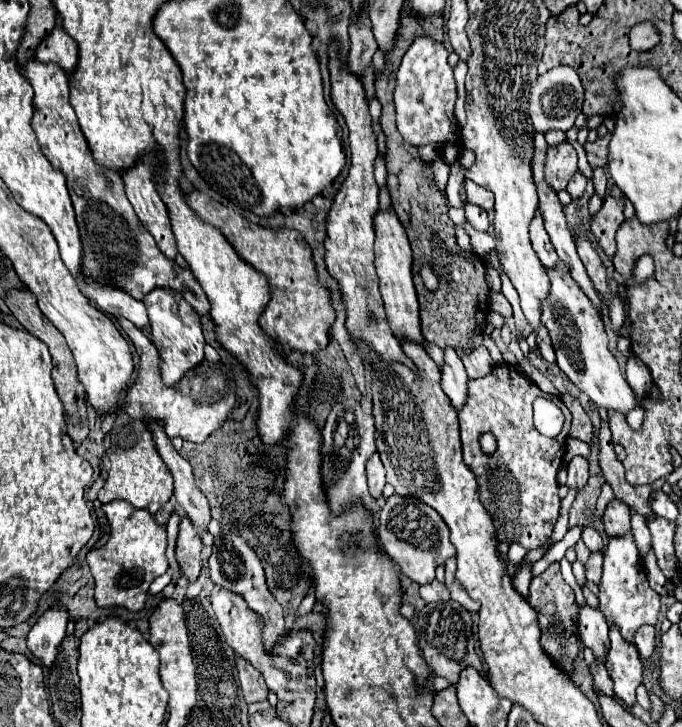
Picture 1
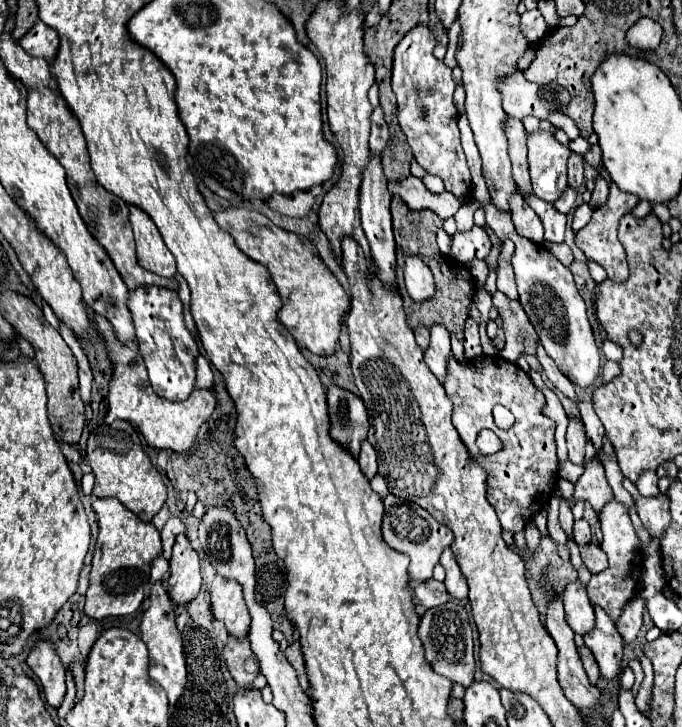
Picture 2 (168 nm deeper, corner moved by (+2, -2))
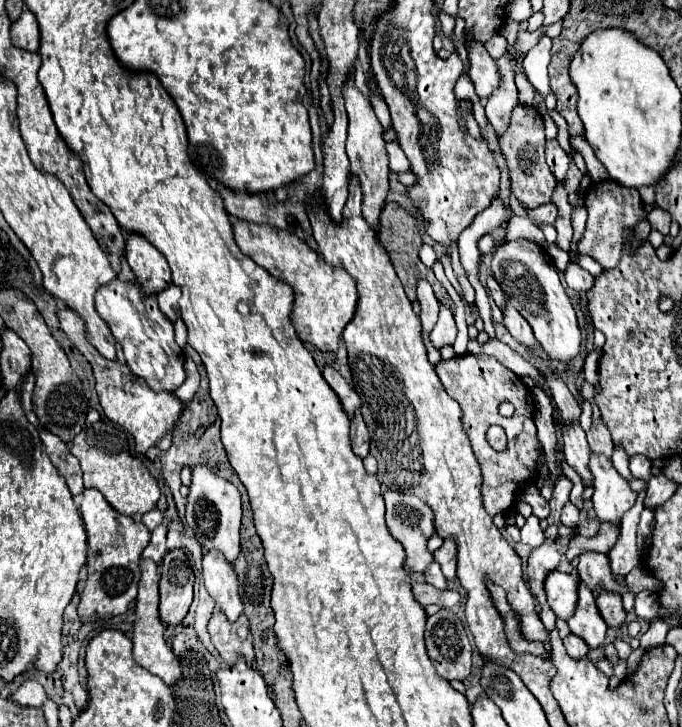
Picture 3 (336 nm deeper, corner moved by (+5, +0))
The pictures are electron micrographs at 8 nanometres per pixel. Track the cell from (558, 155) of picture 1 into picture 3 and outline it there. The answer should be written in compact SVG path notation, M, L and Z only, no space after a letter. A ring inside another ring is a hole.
M517 106L511 116L511 130L505 136L499 136L499 146L505 156L505 162L511 172L511 186L515 196L529 208L537 208L541 204L551 202L551 194L557 186L557 180L551 168L545 162L545 128L541 114L531 106Z

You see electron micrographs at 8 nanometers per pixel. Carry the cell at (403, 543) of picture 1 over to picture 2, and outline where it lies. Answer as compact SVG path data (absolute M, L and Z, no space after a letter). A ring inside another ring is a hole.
M388 494L384 498L382 534L384 534L384 540L388 546L410 556L408 572L410 572L410 578L414 578L418 582L426 582L428 578L432 578L432 570L438 564L442 550L446 546L450 546L454 540L454 534L446 526L436 522L424 508L420 508L418 504L412 504L410 500L400 500L394 494Z

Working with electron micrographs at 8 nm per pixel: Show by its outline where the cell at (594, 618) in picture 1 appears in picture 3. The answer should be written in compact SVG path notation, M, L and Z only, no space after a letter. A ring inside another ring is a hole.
M576 557L572 561L573 572L563 574L563 572L555 570L553 574L549 574L549 578L545 582L549 606L553 606L553 612L563 620L571 618L577 610L577 598L579 598L577 592L579 592L579 584L581 584L581 578L577 572L578 563L579 558Z

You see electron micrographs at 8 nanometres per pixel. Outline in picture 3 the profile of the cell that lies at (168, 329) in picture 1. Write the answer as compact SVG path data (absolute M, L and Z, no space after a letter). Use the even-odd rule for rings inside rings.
M123 260L121 274L113 282L97 290L95 306L101 318L113 330L117 342L123 346L125 360L131 372L141 376L151 390L173 392L185 382L183 350L175 342L173 322L161 312L157 294L149 294L149 296L143 294L137 276L133 274L133 270L127 266L125 260Z

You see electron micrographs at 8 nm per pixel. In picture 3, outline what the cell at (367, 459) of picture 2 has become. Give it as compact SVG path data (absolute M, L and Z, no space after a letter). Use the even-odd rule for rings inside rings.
M357 412L355 418L351 420L351 442L353 442L353 452L359 458L365 458L369 454L369 432L361 418L361 412Z

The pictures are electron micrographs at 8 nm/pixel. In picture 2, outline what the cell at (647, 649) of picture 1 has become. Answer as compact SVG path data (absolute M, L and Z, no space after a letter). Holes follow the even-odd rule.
M634 596L634 600L630 600L624 606L620 620L616 620L616 630L620 632L624 642L636 640L636 634L642 628L642 612L644 612L644 600L640 596Z

